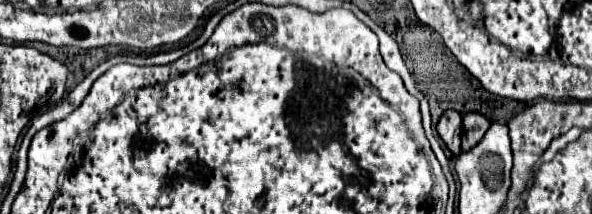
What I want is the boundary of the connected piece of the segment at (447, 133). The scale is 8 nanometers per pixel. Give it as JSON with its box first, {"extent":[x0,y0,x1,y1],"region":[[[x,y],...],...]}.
{"extent":[437,110,463,156],"region":[[[447,110],[439,124],[437,124],[437,132],[441,136],[441,140],[447,144],[447,148],[459,156],[461,154],[461,132],[463,132],[463,118],[459,112],[455,110]]]}

